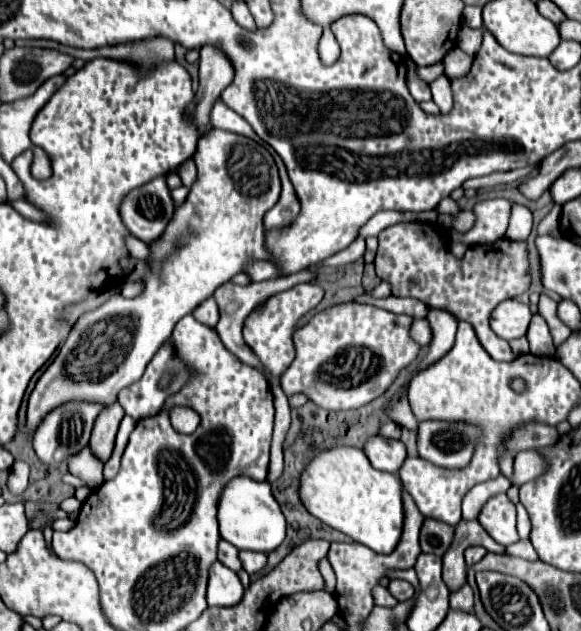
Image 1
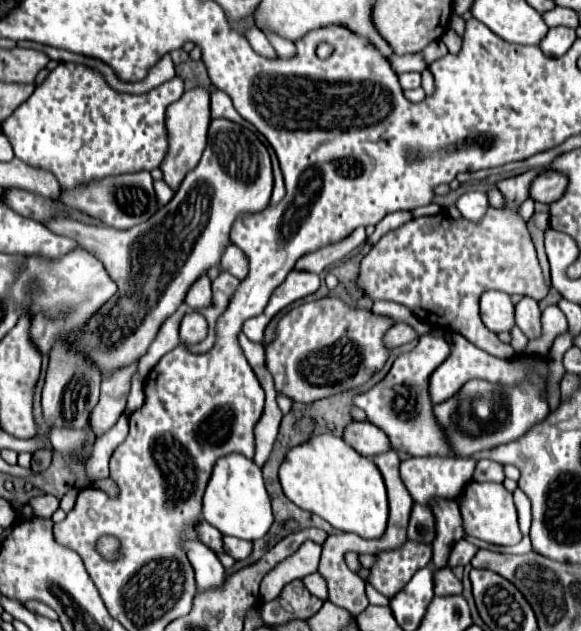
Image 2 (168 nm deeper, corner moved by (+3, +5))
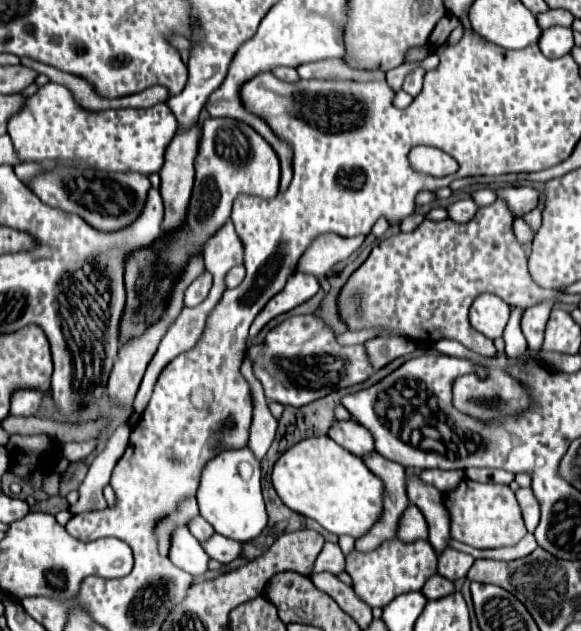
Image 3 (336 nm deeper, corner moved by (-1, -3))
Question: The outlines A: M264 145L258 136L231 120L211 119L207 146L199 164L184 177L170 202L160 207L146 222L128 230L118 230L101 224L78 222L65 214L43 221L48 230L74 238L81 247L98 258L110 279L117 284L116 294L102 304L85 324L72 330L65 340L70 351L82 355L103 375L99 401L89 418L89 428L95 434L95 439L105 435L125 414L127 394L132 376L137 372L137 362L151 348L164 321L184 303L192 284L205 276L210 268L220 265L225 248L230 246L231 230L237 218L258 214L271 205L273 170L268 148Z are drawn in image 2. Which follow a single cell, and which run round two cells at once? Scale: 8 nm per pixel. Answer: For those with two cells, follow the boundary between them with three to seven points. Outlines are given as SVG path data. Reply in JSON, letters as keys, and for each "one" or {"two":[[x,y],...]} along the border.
{"A":{"two":[[136,363],[116,369],[103,377]]}}

